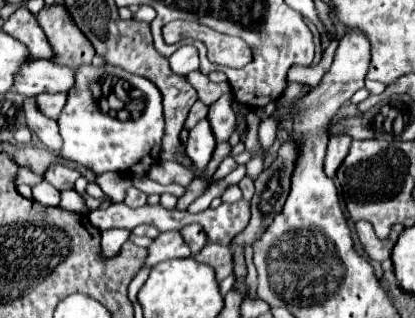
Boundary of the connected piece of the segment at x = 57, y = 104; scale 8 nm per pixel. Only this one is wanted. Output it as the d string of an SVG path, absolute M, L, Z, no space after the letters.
M41 93L37 97L37 107L41 109L43 115L47 115L49 119L55 119L57 121L57 115L63 111L65 107L65 99L67 95L65 93L59 93L59 95L51 95L51 93Z

